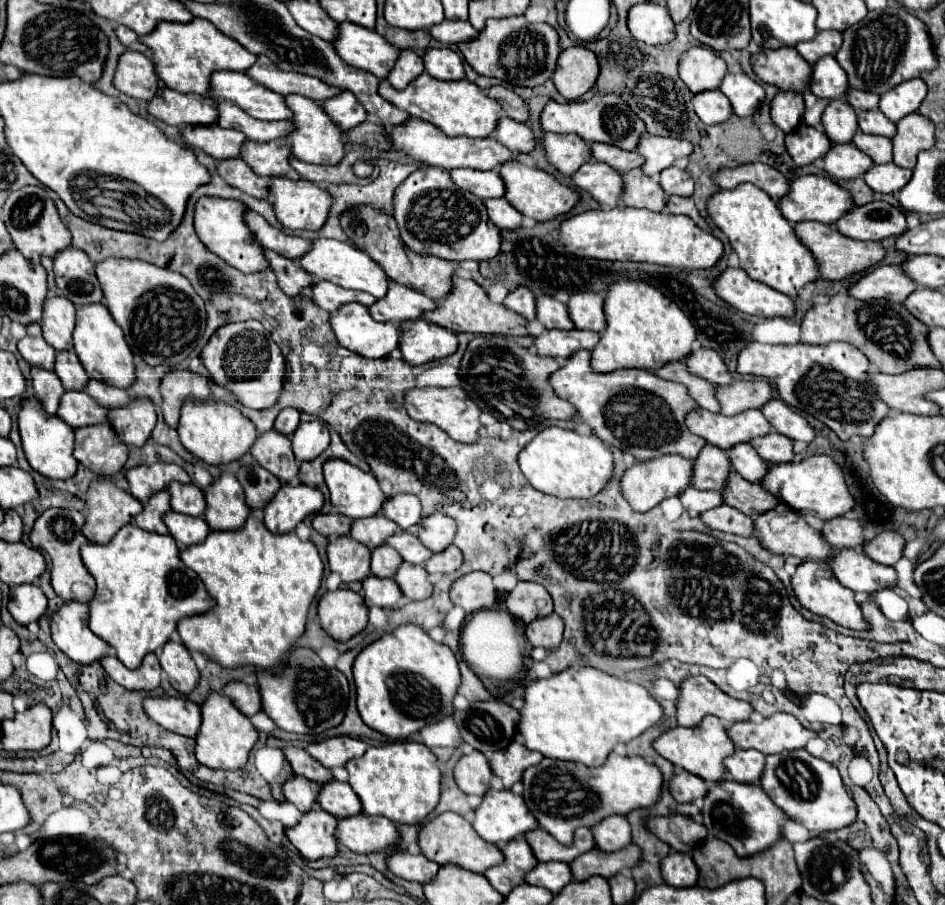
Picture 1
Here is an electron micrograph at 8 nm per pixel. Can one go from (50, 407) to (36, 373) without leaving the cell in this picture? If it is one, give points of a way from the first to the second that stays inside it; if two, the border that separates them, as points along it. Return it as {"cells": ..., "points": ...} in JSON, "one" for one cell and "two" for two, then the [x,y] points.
{"cells":"one","points":[[50,386]]}

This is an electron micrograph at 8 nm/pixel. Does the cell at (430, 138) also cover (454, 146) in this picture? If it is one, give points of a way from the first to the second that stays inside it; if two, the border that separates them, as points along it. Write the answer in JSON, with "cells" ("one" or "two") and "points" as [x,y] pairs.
{"cells":"one","points":[[442,140]]}

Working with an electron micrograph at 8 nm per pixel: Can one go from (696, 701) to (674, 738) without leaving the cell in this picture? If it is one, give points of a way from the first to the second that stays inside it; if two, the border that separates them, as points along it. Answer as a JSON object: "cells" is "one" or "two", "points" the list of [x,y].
{"cells":"two","points":[[679,726],[695,727],[707,715],[714,715],[725,724]]}

